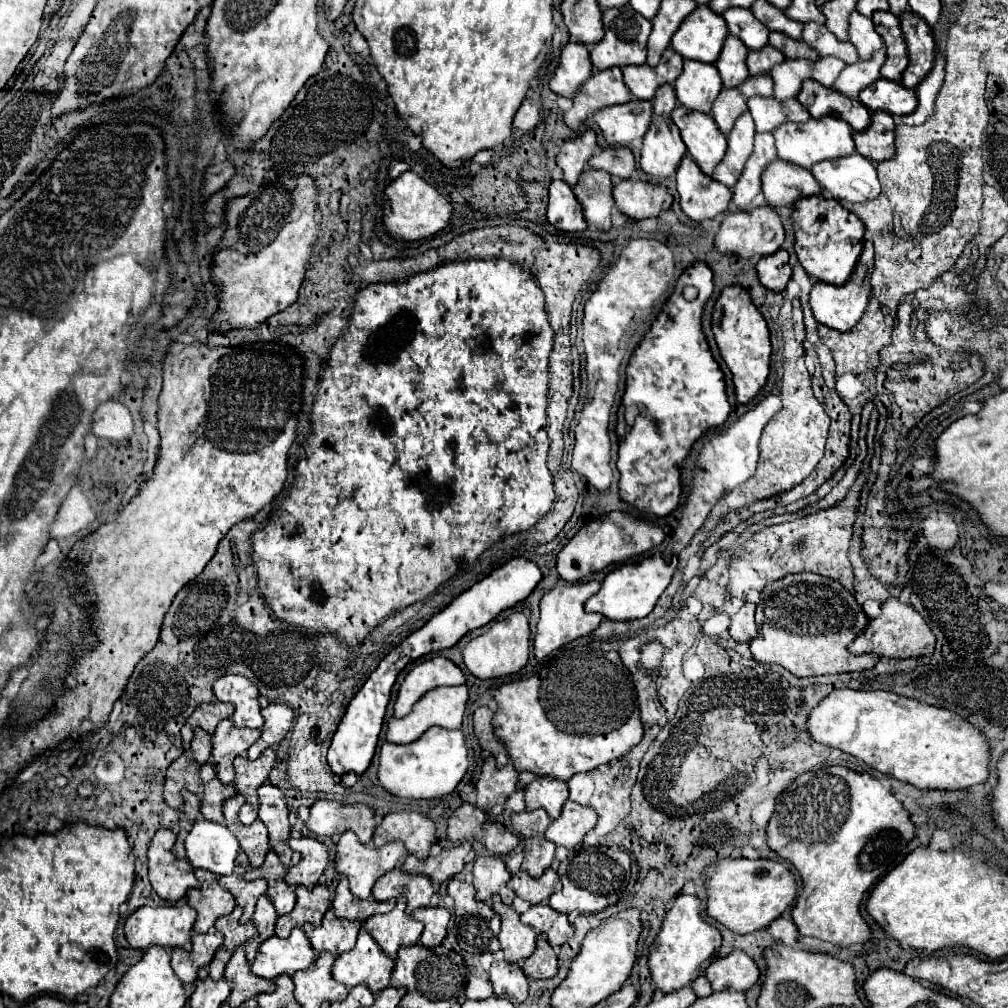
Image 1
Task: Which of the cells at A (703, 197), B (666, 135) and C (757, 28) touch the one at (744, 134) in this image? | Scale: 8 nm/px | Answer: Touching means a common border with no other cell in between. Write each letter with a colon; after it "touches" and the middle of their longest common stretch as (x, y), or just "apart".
A: touches (720, 183)
B: apart
C: apart

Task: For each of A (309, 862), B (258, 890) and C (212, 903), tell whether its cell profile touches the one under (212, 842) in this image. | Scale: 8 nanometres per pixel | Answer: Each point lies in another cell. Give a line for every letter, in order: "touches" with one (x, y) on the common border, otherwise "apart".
A: apart
B: touches (229, 873)
C: touches (207, 869)

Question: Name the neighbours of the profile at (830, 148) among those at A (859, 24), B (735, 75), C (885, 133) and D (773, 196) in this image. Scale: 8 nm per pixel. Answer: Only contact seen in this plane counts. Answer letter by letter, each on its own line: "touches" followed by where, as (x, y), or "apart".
A: apart
B: apart
C: touches (854, 141)
D: touches (793, 163)

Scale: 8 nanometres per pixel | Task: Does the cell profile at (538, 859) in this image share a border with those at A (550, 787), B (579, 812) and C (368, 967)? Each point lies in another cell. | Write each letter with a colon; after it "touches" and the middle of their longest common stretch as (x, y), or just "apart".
A: touches (543, 810)
B: touches (546, 836)
C: apart

